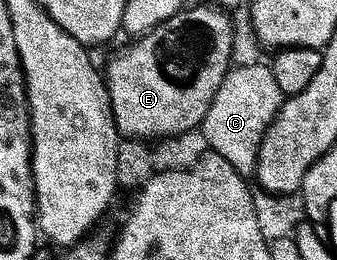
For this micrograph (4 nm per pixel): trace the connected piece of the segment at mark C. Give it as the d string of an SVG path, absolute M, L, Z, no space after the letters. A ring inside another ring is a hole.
M233 66L200 127L201 132L204 131L207 148L226 159L242 177L248 179L255 176L259 147L262 146L263 137L278 111L282 109L284 101L280 85L276 83L273 66ZM269 101L272 101L272 107Z

